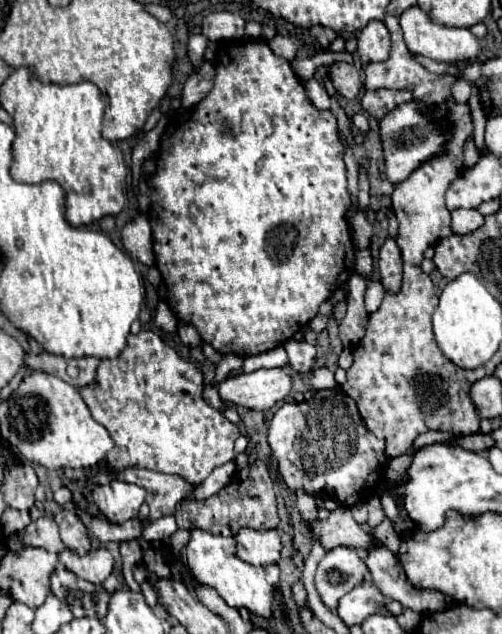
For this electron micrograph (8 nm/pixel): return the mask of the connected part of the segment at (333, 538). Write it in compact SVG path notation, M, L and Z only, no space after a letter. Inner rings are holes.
M340 505L330 513L328 519L316 519L312 523L302 521L308 529L308 537L312 541L320 541L320 545L330 551L334 547L356 547L356 549L372 549L378 547L380 541L374 539L362 525L358 525L348 507Z

